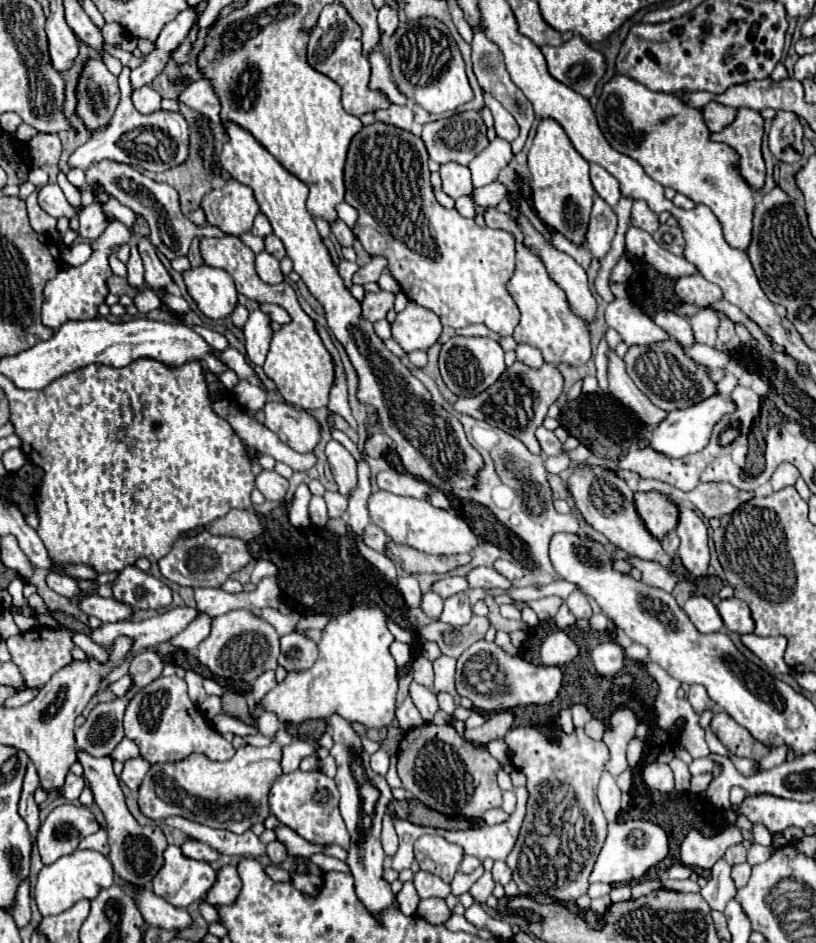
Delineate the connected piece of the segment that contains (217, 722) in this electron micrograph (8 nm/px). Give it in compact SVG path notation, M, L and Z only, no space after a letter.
M225 713L215 715L215 719L211 719L211 723L213 723L213 729L219 731L219 733L235 733L235 735L241 735L241 737L245 737L249 733L257 733L255 727L251 727L251 725L235 719L235 717L229 717Z

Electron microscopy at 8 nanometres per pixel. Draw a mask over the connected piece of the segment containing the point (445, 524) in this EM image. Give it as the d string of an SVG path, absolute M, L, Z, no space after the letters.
M375 491L367 499L367 511L371 521L381 527L395 543L409 545L423 553L431 555L455 555L455 553L469 553L477 547L477 537L469 529L469 525L457 517L457 513L443 511L433 507L429 501L413 499L413 497L399 497L389 491Z

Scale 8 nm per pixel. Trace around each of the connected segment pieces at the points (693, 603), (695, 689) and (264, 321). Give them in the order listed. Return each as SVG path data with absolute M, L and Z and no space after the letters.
M691 597L683 605L683 611L701 633L715 633L723 627L723 619L719 619L717 607L707 597Z
M691 685L689 687L689 693L687 693L687 699L689 703L693 705L693 709L701 715L705 709L715 709L715 703L709 699L707 691L703 685Z
M259 309L251 311L243 331L245 331L245 347L247 347L249 361L255 365L263 365L273 335L271 319Z

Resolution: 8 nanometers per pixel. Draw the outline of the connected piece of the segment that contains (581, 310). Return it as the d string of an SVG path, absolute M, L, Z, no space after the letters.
M519 215L517 217L519 225L523 227L523 233L525 233L525 243L537 251L537 255L543 259L551 279L565 291L567 299L569 299L569 305L571 309L585 321L591 321L595 317L595 299L589 291L589 283L587 283L587 275L585 275L585 269L575 261L571 259L569 255L557 251L555 247L551 247L539 231L533 229L533 225L523 217Z

